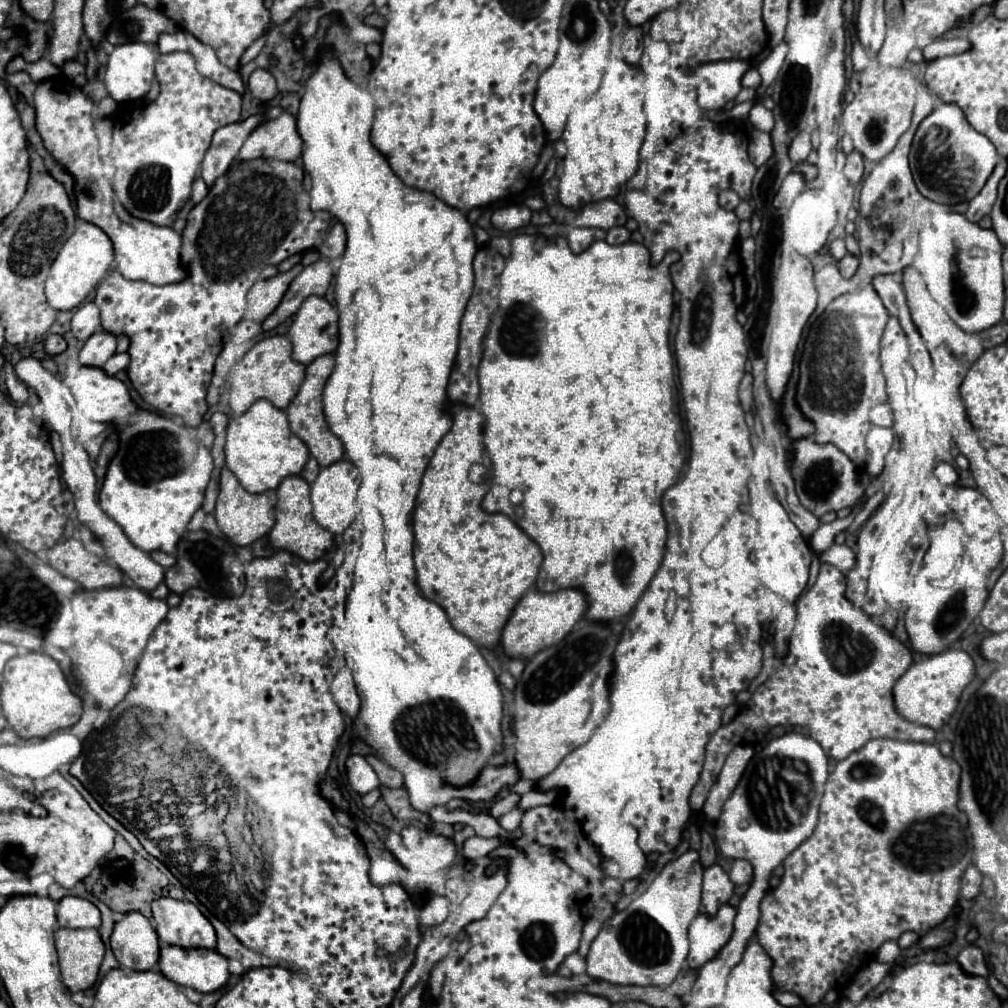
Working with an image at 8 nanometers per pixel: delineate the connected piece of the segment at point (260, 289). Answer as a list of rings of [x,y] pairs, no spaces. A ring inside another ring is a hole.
[[[294,265],[286,273],[278,273],[272,279],[256,281],[252,289],[248,291],[248,305],[246,305],[246,317],[252,321],[264,321],[276,307],[278,301],[284,297],[290,281],[302,271],[302,265]]]

